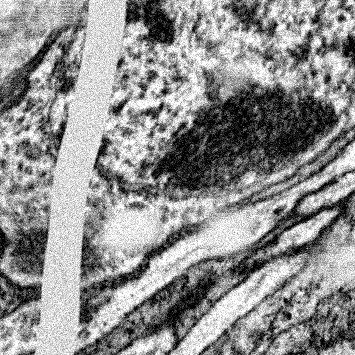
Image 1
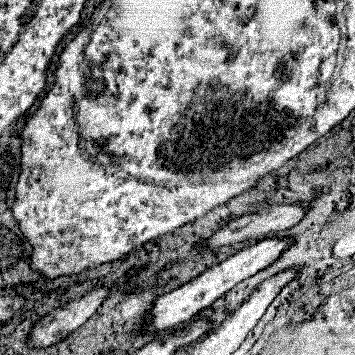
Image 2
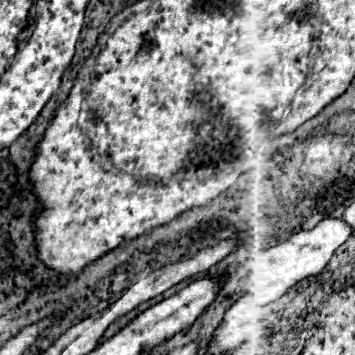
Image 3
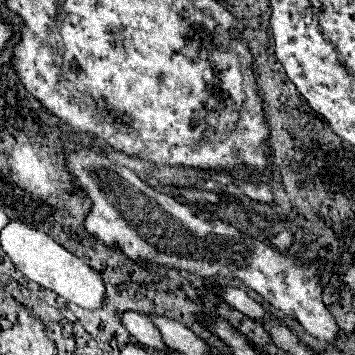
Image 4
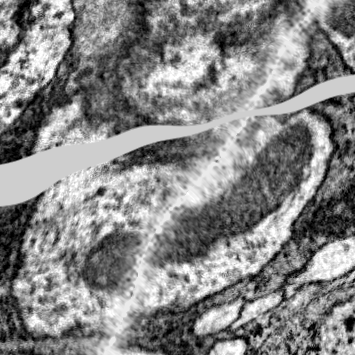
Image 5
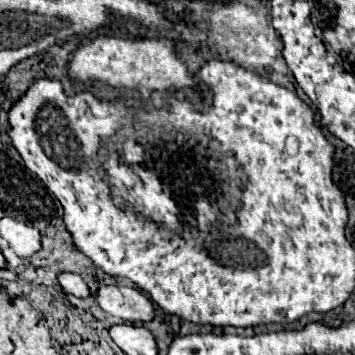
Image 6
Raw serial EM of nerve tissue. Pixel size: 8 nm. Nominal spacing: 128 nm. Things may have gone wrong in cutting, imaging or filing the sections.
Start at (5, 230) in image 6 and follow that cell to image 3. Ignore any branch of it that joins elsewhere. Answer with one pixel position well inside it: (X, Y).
(304, 256)

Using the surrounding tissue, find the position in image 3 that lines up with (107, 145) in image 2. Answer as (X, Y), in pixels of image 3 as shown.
(102, 158)

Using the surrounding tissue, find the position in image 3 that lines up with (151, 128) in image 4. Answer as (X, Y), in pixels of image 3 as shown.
(198, 142)

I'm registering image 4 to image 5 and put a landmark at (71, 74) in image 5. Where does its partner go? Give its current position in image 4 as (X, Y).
(276, 82)

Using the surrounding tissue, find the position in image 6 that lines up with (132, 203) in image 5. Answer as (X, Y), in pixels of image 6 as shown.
(220, 196)

